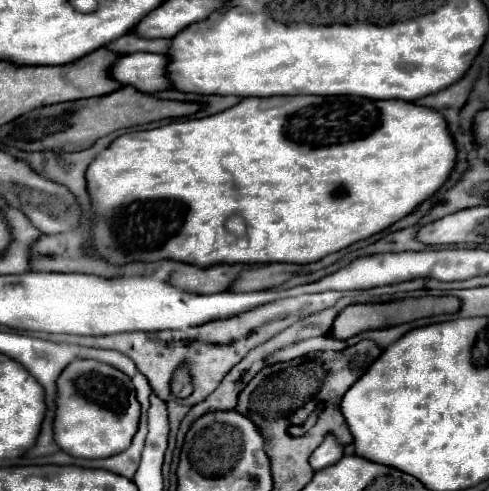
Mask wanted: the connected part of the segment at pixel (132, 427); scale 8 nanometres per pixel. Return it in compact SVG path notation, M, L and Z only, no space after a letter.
M72 361L58 377L56 405L54 439L62 451L74 457L100 459L126 451L140 421L140 405L130 377L100 361Z

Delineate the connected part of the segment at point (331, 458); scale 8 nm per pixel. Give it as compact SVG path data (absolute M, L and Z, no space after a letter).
M330 435L324 439L324 443L318 449L314 449L314 453L310 455L310 465L314 471L320 471L338 463L338 459L342 459L342 447Z

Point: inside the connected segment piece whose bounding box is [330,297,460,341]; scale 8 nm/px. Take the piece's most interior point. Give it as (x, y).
(357, 318)

